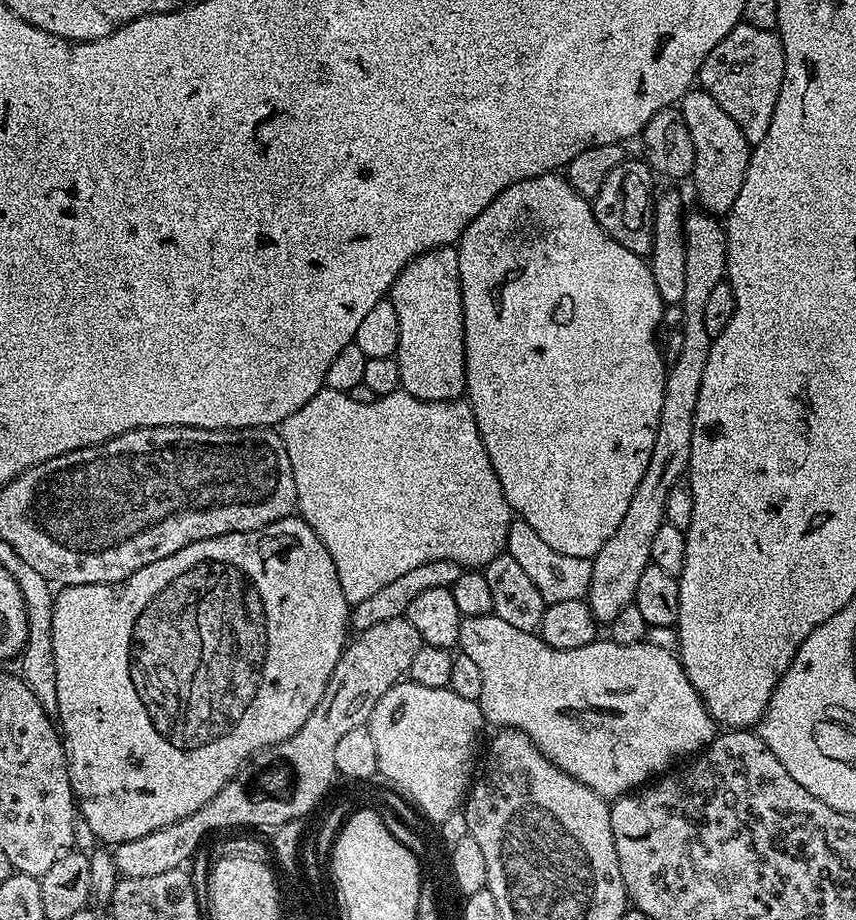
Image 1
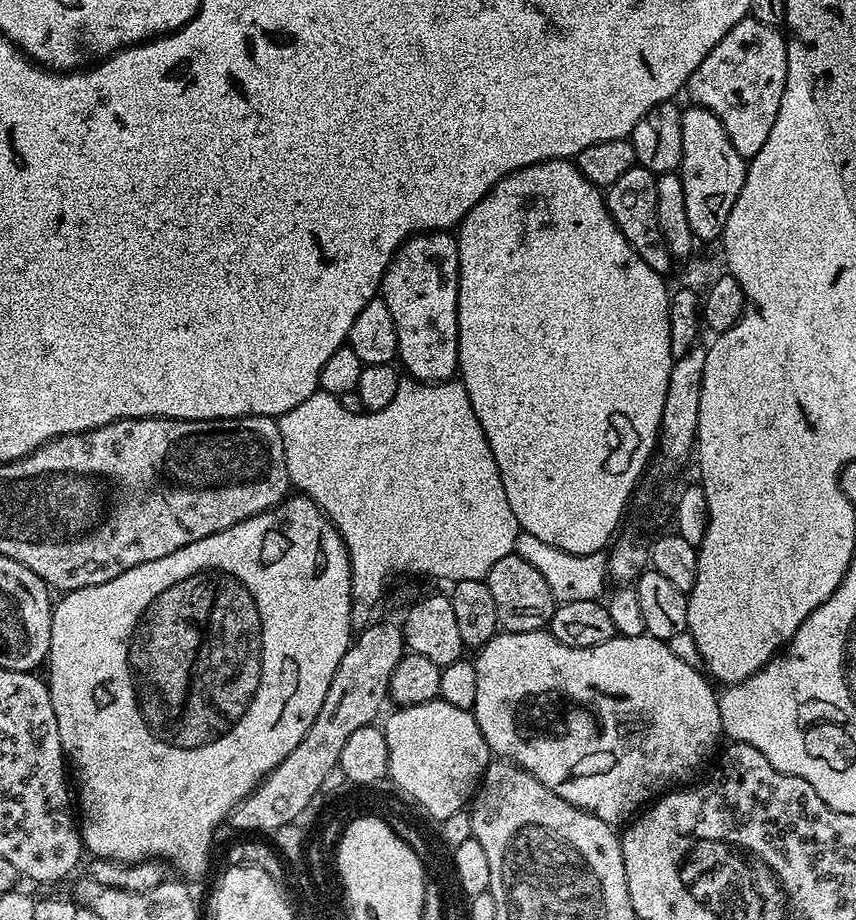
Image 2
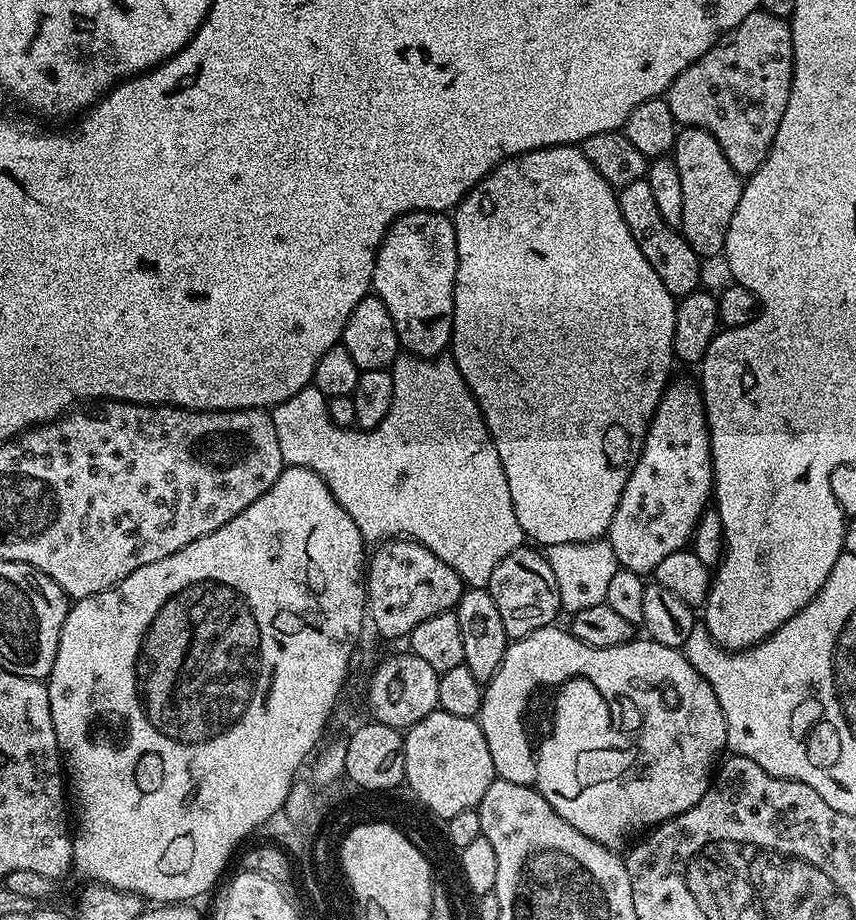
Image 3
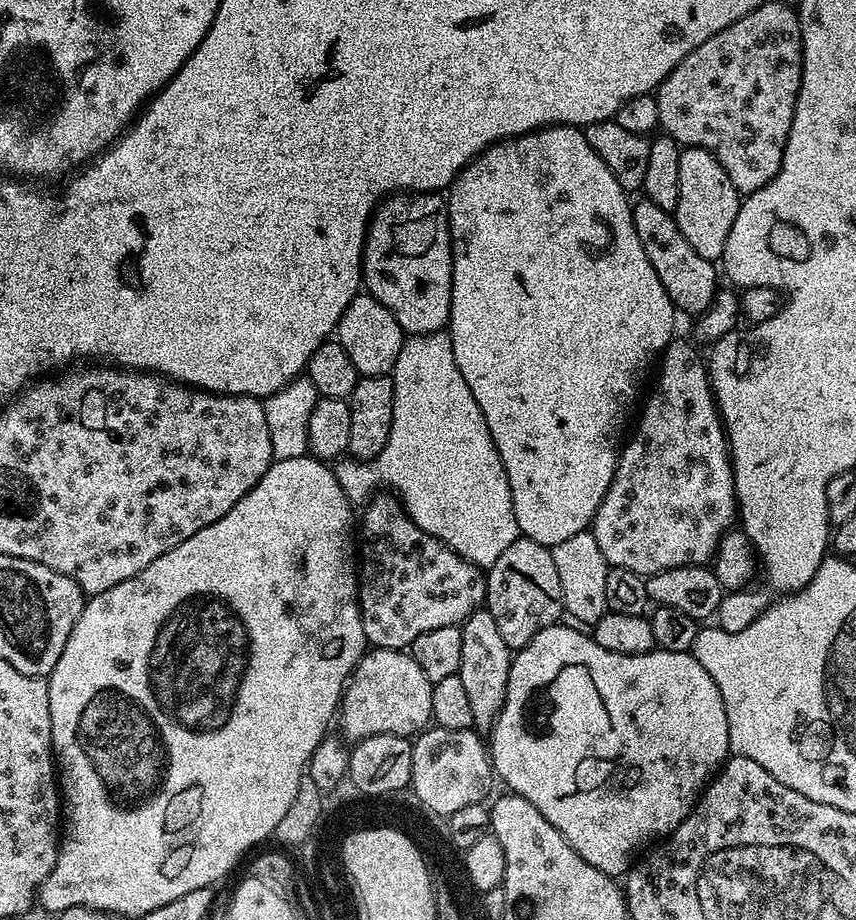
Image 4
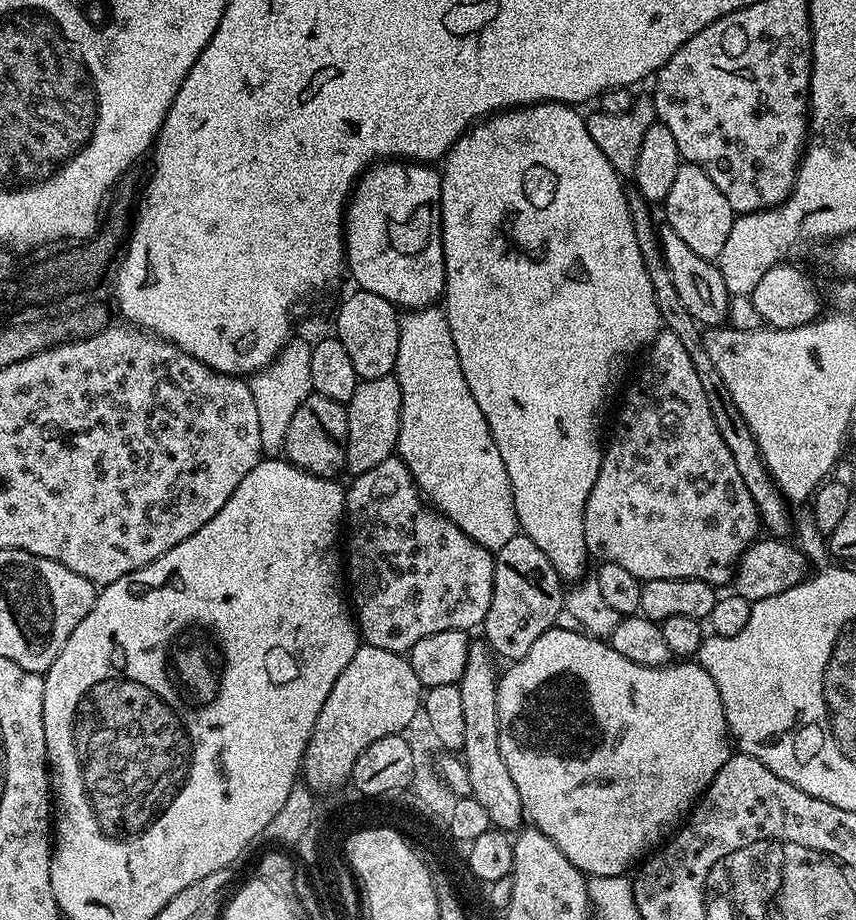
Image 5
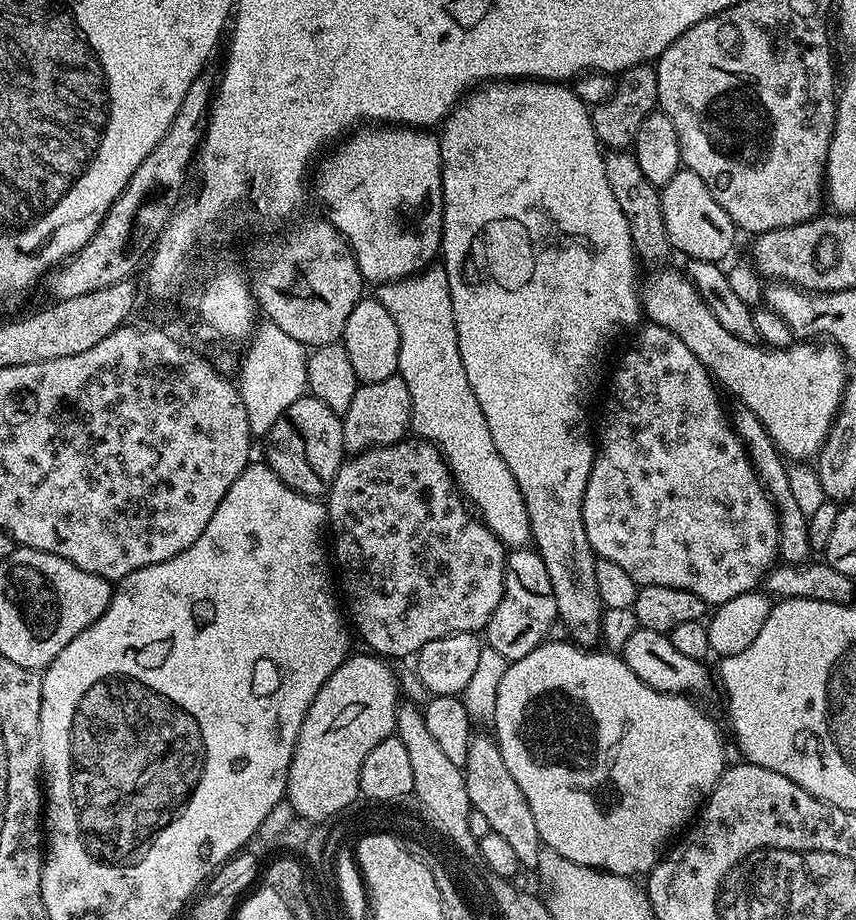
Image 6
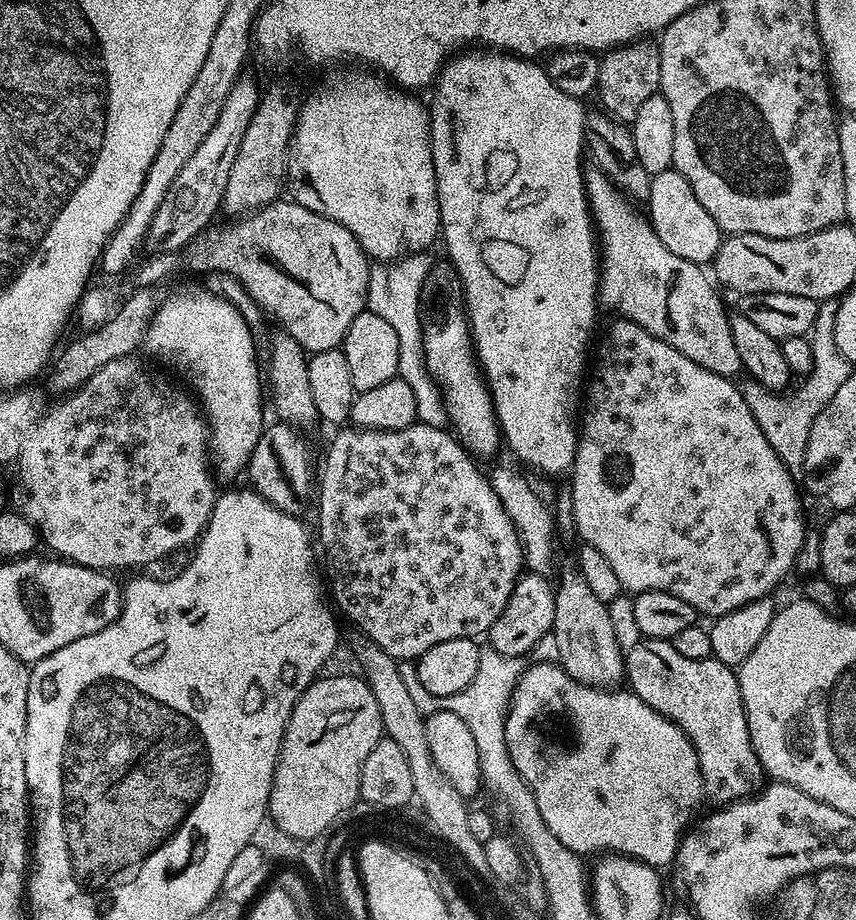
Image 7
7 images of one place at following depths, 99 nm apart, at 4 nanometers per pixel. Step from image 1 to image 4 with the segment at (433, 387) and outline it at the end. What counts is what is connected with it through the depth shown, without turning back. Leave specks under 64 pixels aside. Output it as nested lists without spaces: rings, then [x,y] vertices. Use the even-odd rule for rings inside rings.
[[[393,194],[376,205],[364,239],[362,284],[367,295],[382,302],[382,306],[398,318],[398,326],[402,326],[408,336],[425,336],[447,325],[452,301],[452,231],[448,228],[448,202],[443,195]]]

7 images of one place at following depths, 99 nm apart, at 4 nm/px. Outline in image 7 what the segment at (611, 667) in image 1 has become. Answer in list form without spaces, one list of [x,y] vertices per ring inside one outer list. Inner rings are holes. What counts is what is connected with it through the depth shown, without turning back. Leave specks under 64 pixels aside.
[[[533,663],[531,666],[525,667],[523,675],[516,682],[516,689],[512,694],[512,705],[508,708],[508,722],[506,724],[506,740],[508,749],[510,750],[512,761],[518,770],[521,778],[527,782],[528,789],[534,794],[534,802],[538,802],[538,814],[542,814],[542,822],[546,822],[546,826],[550,826],[550,832],[554,834],[554,838],[558,838],[558,842],[562,842],[562,846],[566,846],[569,850],[577,854],[585,854],[584,852],[596,852],[595,854],[604,851],[608,854],[619,854],[621,856],[631,856],[634,860],[641,860],[644,864],[649,864],[651,868],[660,870],[663,869],[663,864],[671,865],[676,858],[676,851],[680,848],[681,839],[686,829],[693,823],[692,815],[696,812],[696,807],[699,806],[700,800],[704,796],[704,783],[700,777],[700,763],[698,762],[698,754],[694,750],[694,746],[688,741],[688,736],[674,722],[670,722],[662,714],[658,714],[650,706],[646,706],[646,702],[642,702],[642,698],[638,698],[635,692],[625,690],[625,692],[616,692],[620,690],[603,690],[600,688],[590,688],[587,684],[579,684],[574,678],[570,678],[564,673],[564,669],[559,663],[555,664],[538,664]]]

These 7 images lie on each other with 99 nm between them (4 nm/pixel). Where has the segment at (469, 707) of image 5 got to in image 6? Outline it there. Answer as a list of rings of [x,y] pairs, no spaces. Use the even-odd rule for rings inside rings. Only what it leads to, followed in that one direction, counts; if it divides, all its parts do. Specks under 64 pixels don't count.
[[[475,733],[467,748],[467,760],[462,767],[467,797],[470,798],[473,809],[485,815],[491,831],[500,834],[513,847],[514,854],[517,855],[525,871],[527,869],[532,872],[537,871],[540,865],[542,845],[534,814],[531,813],[522,790],[511,777],[495,739],[491,735]]]

